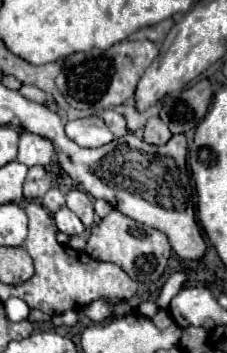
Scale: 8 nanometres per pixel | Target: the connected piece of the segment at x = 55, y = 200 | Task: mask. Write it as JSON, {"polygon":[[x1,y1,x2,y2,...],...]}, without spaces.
{"polygon":[[50,189,44,197,42,197,42,207,46,207,50,213,56,213,60,207,66,205,64,195,60,193,60,189]]}

